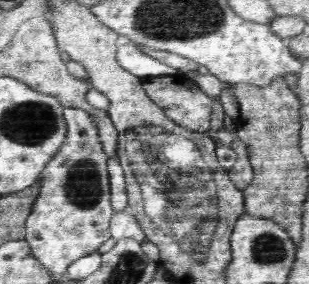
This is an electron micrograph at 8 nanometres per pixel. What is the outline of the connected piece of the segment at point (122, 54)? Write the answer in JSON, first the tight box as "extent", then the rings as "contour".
{"extent":[116,43,178,79],"contour":[[[132,43],[118,46],[116,57],[118,63],[126,71],[137,75],[141,79],[146,79],[148,76],[173,75],[178,72],[176,68],[140,52],[138,46]]]}

